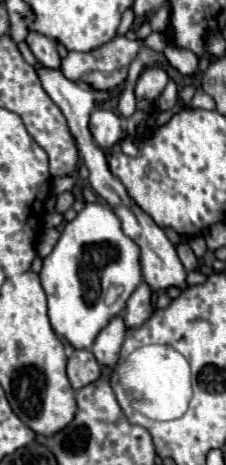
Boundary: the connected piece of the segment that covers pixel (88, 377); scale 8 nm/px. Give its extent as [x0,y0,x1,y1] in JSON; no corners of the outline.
[68,349,100,389]

